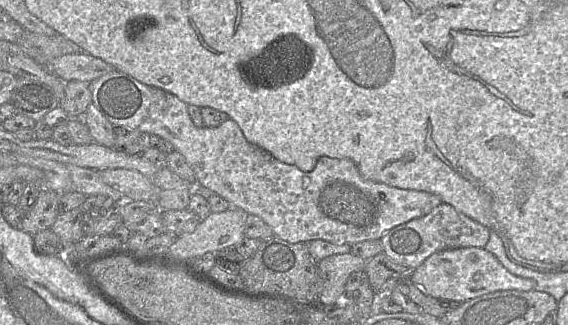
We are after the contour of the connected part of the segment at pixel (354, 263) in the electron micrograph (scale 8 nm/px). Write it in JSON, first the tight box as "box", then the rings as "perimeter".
{"box":[318,253,365,306],"perimeter":[[[349,253],[334,254],[318,262],[320,273],[319,300],[326,306],[336,306],[344,299],[347,279],[356,271],[364,270],[365,259]]]}

